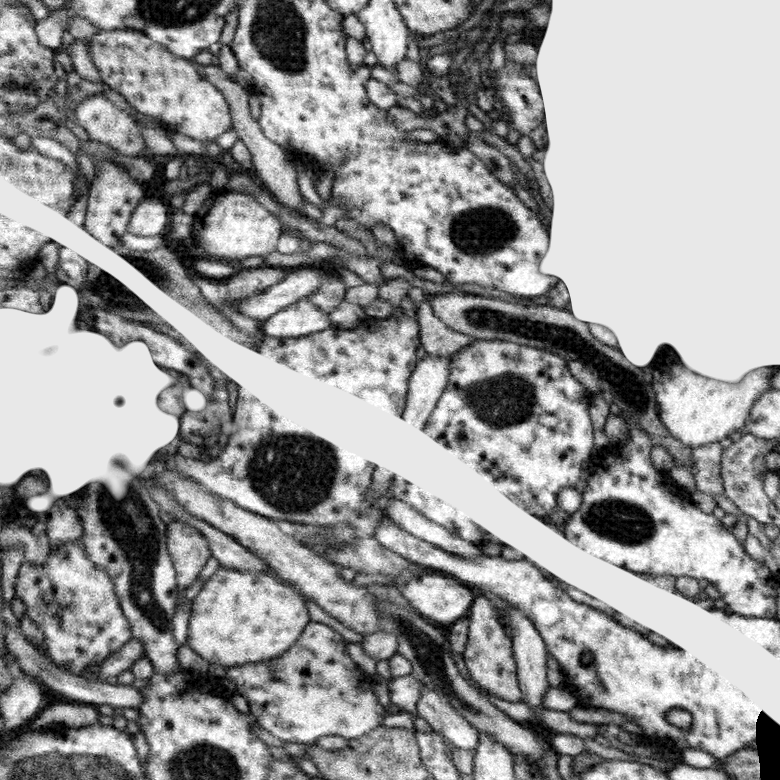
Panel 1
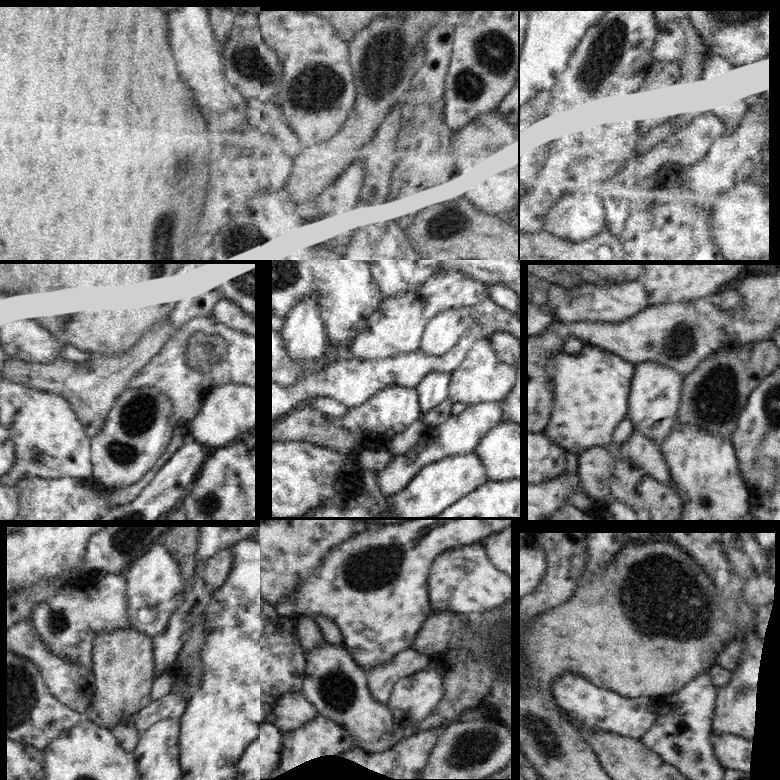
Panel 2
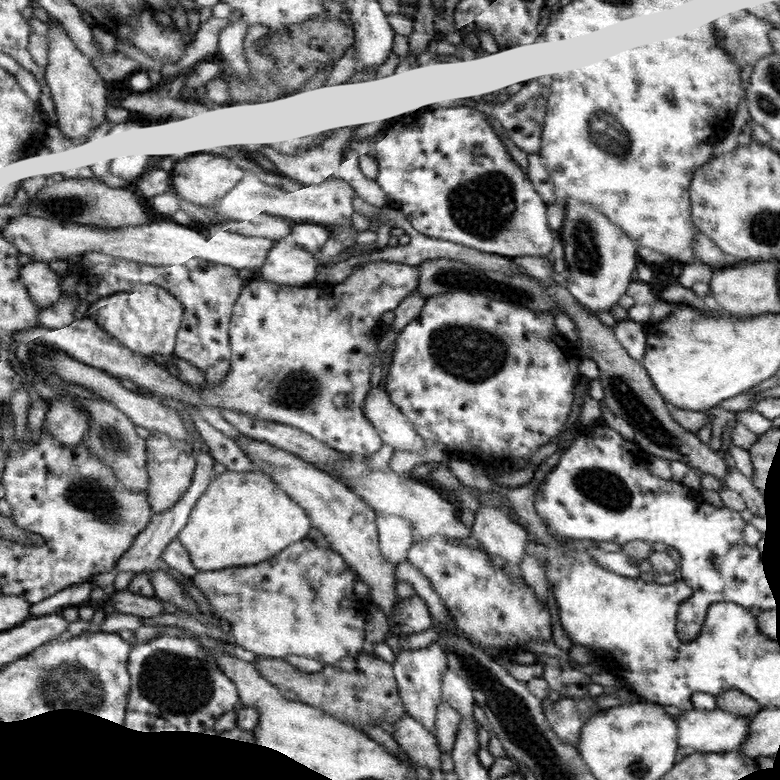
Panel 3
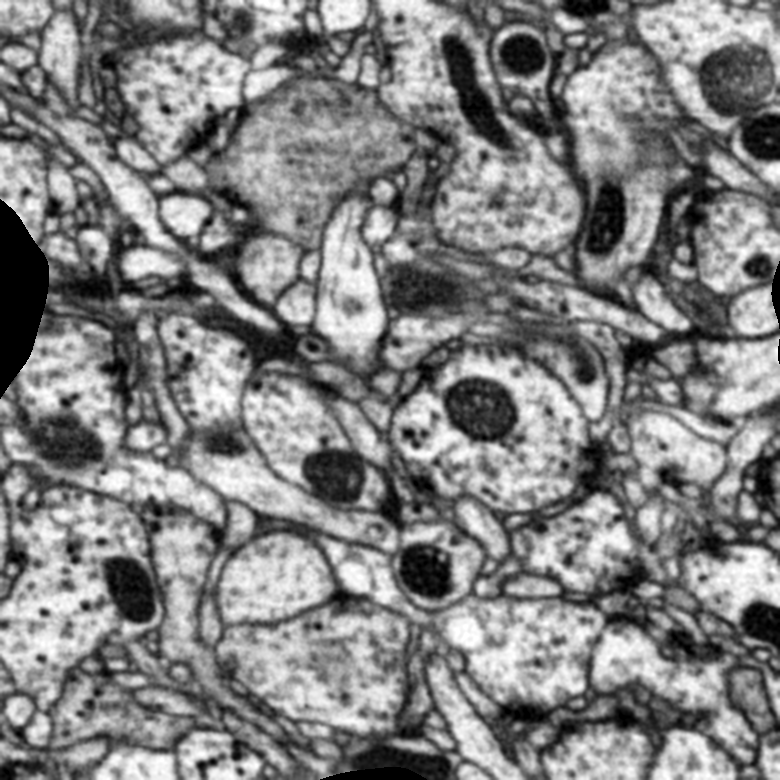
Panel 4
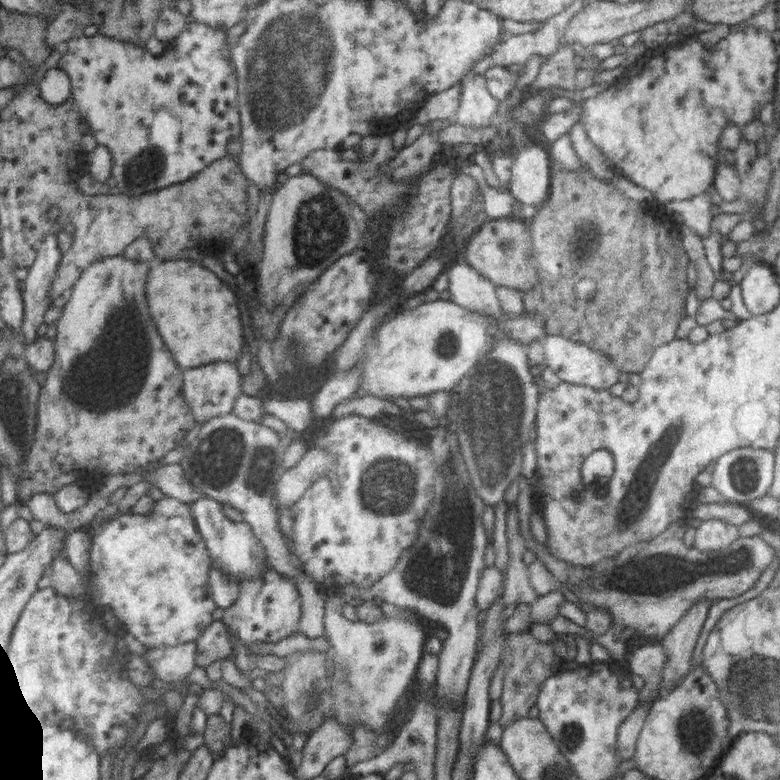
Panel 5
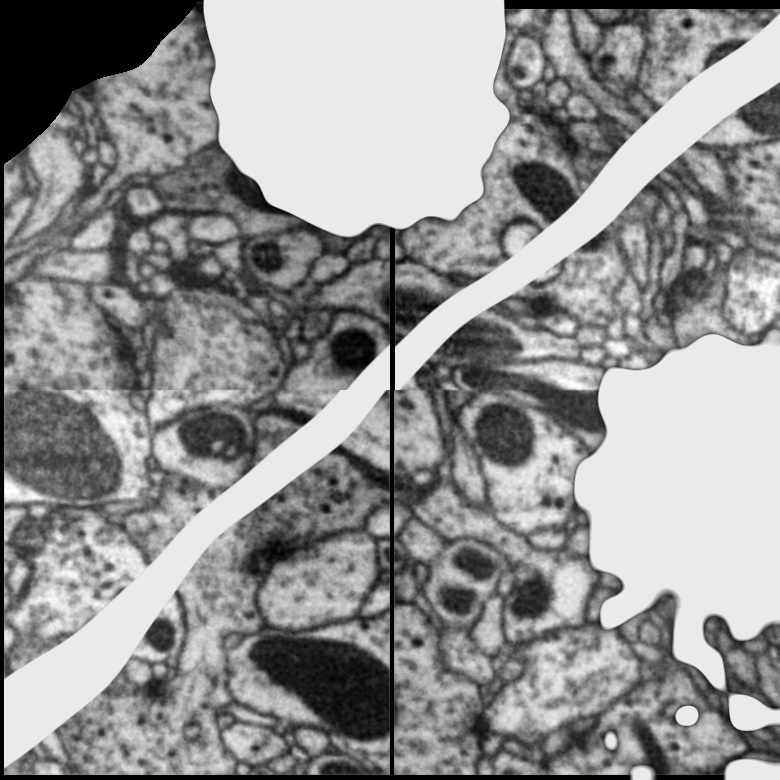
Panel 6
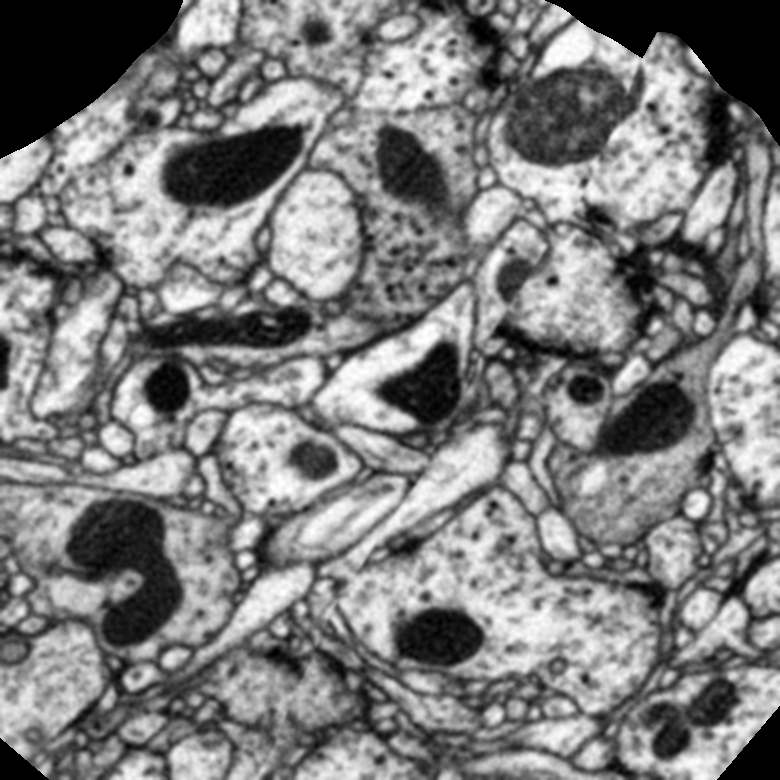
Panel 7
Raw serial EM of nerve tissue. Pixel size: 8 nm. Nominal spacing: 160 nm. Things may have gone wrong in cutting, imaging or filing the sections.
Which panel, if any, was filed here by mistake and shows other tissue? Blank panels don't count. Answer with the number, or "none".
2

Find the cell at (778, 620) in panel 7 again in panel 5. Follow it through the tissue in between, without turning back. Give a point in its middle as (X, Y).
(696, 401)

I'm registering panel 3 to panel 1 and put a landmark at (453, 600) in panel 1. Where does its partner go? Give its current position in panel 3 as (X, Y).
(441, 526)

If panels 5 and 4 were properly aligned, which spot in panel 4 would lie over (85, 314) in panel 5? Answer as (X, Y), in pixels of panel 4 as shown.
(268, 680)

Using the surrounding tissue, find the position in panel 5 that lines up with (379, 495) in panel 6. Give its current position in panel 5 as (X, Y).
(310, 368)

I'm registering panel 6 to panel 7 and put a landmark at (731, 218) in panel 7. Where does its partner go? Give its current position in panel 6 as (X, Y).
(42, 245)

